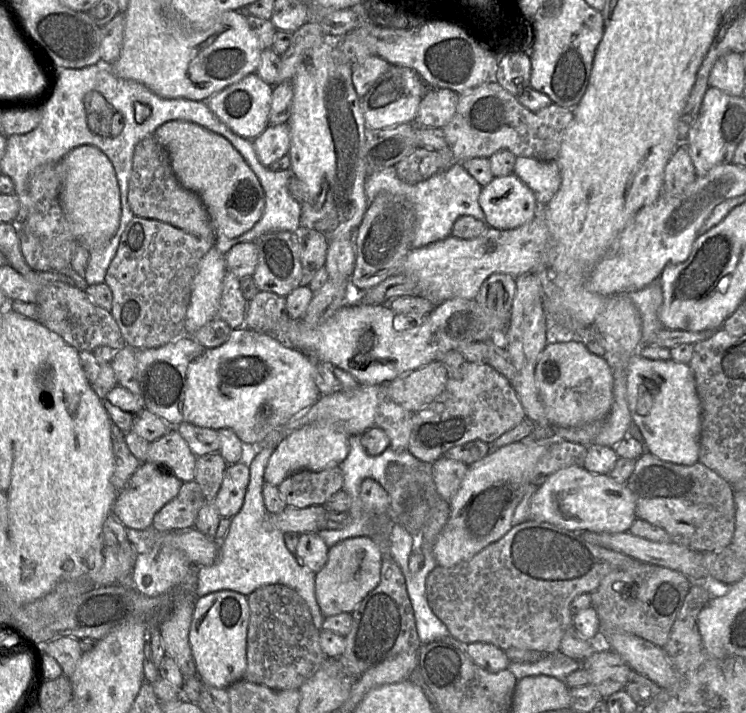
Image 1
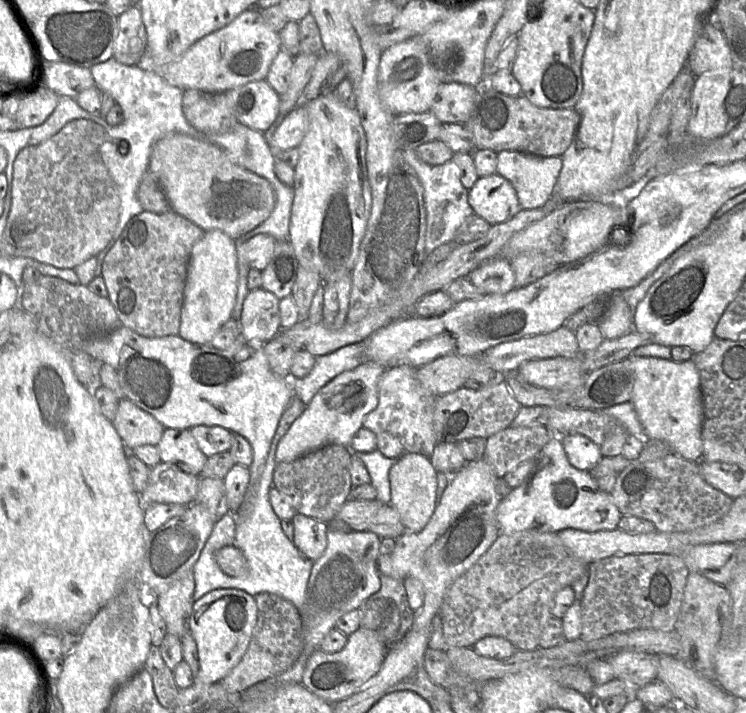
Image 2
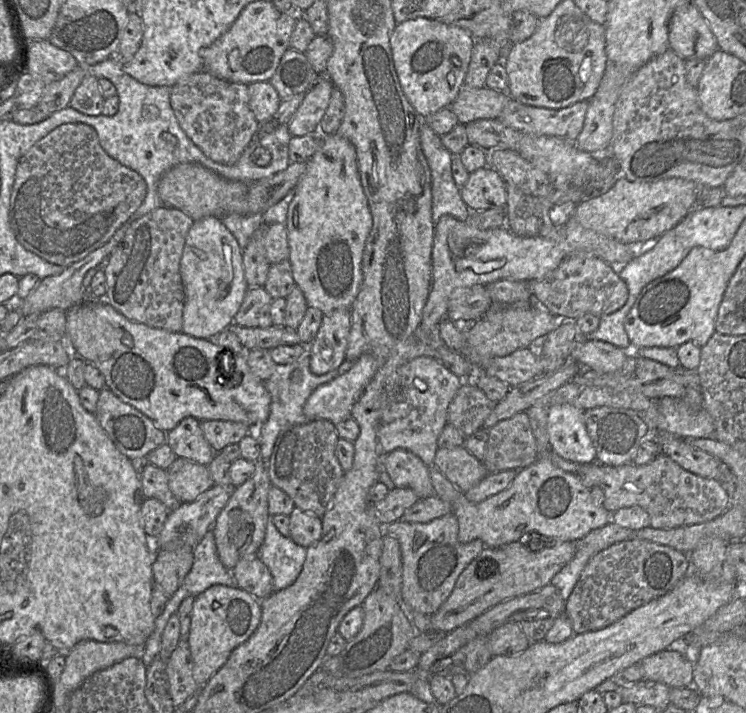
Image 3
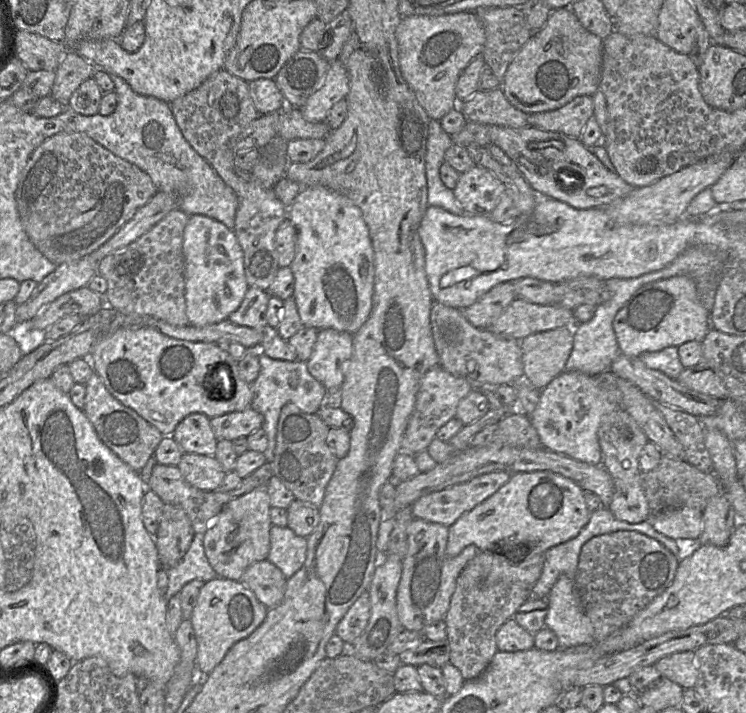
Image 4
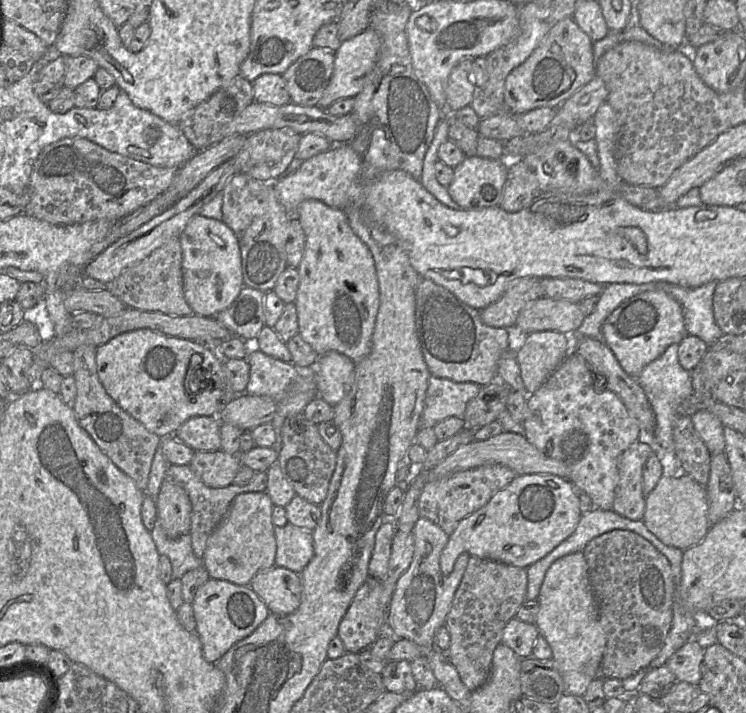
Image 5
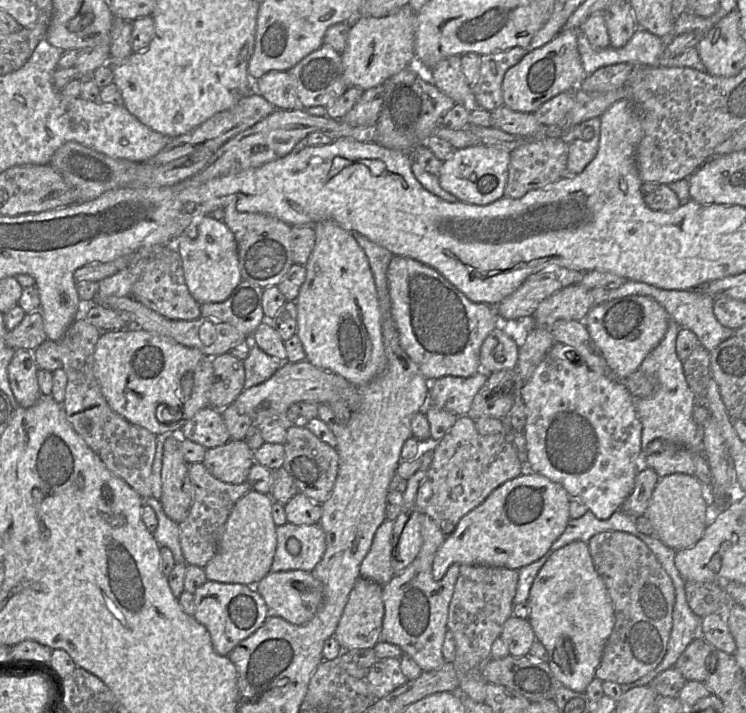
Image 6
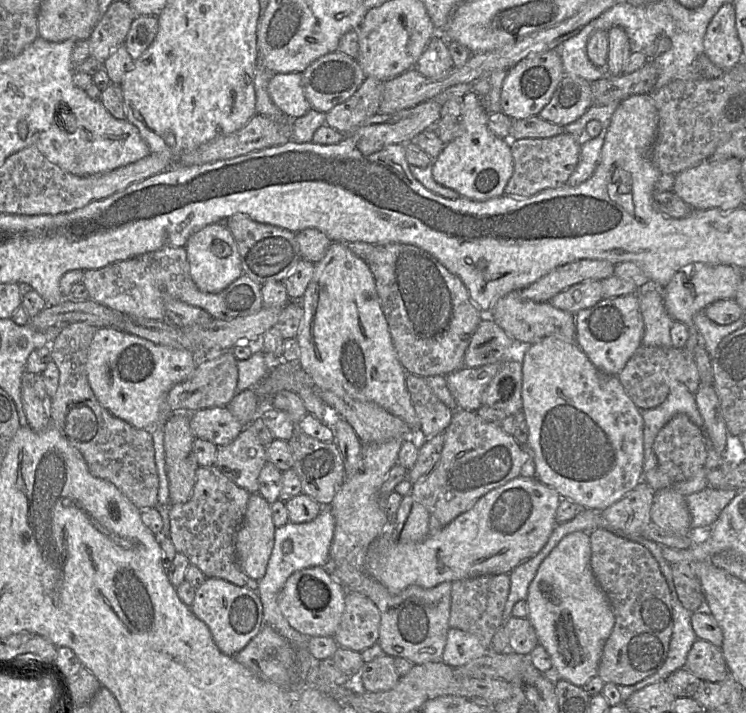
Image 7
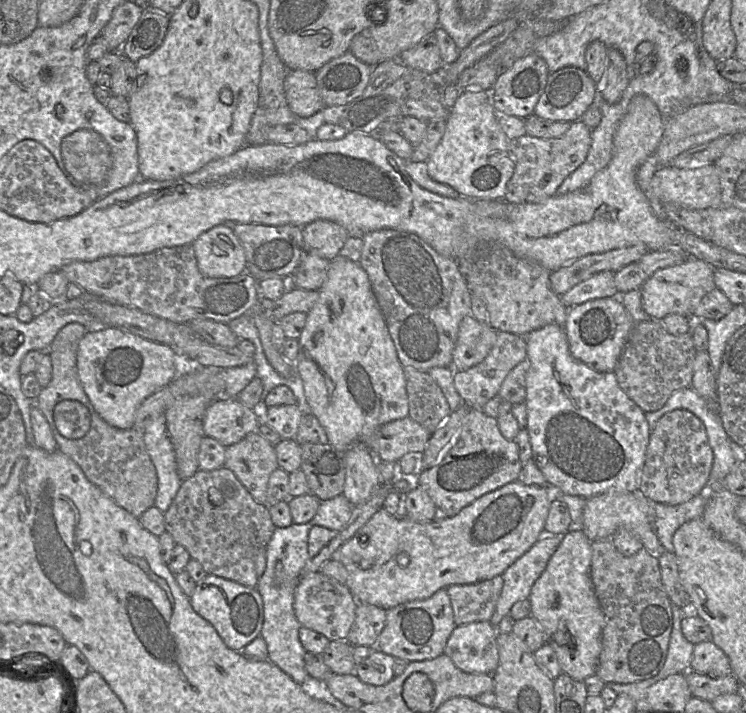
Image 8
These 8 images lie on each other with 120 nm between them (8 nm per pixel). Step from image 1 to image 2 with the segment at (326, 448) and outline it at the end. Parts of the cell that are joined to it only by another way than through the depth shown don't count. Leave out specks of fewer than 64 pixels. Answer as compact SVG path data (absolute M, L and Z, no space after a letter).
M365 360L322 387L279 441L275 454L276 464L292 462L331 444L349 447L366 415L377 406L378 382L385 370L386 367Z

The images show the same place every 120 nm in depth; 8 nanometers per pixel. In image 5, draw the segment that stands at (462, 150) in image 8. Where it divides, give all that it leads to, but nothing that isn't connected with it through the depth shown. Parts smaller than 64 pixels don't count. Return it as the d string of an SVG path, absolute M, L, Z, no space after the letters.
M466 156L453 168L453 178L447 186L449 195L464 210L499 205L511 161Z

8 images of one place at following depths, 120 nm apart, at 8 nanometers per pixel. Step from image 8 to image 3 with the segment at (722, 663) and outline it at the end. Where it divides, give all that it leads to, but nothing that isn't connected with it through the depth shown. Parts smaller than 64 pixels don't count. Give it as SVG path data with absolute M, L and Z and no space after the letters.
M682 647L668 648L646 657L640 662L642 680L652 680L669 687L693 685L694 664Z

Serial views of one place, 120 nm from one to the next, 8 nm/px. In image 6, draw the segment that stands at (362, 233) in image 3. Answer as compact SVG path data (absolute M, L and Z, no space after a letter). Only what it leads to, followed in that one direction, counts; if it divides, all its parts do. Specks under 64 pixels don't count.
M331 220L313 225L315 245L304 265L306 277L295 300L297 331L306 359L315 367L335 373L356 387L363 386L380 375L386 366L382 339L381 314L373 273L362 248L354 235Z

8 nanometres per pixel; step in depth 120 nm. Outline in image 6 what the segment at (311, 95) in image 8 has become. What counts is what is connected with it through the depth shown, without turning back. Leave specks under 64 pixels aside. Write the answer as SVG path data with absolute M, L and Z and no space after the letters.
M271 71L252 86L251 93L258 93L275 109L293 110L299 107L294 80L287 71Z

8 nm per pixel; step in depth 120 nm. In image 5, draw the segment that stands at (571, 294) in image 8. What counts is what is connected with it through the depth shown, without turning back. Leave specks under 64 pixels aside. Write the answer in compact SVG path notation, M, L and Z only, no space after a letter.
M540 297L520 311L513 326L528 334L537 331L571 334L579 328L584 318L578 303Z

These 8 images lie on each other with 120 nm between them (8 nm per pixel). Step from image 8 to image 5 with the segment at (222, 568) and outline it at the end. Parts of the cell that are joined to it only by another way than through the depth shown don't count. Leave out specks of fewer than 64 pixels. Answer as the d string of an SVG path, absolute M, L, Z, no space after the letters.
M168 465L165 477L168 477L173 482L180 485L187 493L191 506L191 524L189 530L189 536L191 538L191 546L194 555L202 559L206 543L225 516L232 500L239 494L247 492L264 492L267 487L267 471L256 472L251 481L244 486L237 486L230 484L223 488L209 488L203 484L203 482L194 474L189 465Z

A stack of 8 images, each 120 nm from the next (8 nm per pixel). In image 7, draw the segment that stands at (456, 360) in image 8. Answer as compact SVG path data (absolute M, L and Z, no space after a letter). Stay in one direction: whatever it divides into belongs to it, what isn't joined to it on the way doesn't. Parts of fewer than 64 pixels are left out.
M481 319L466 349L463 368L476 368L498 362L502 359L513 361L508 359L508 349L512 346L513 342L515 341L495 322Z

